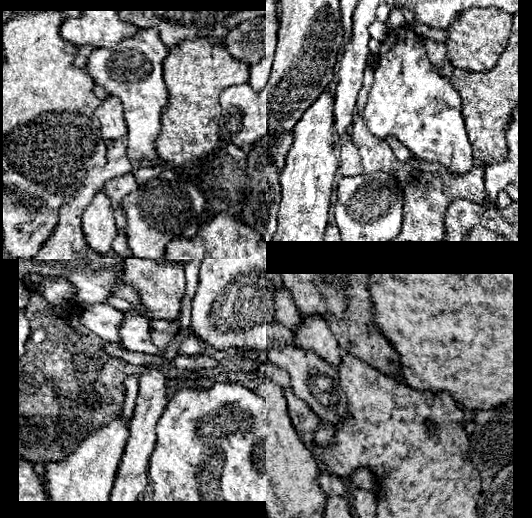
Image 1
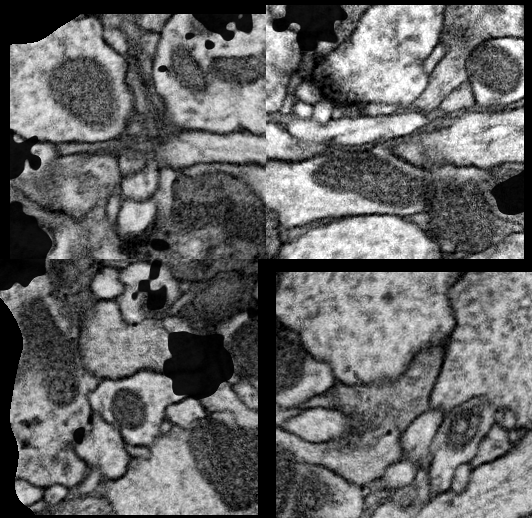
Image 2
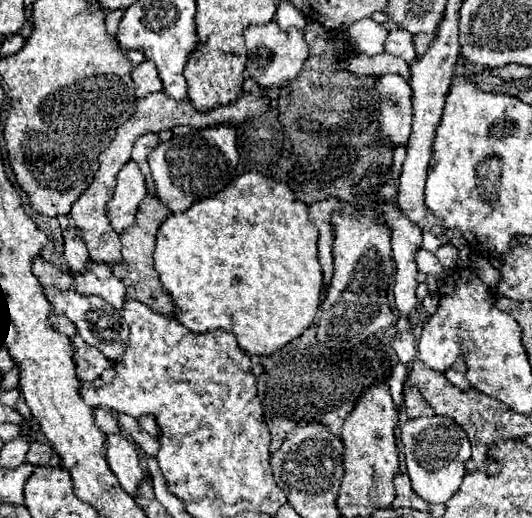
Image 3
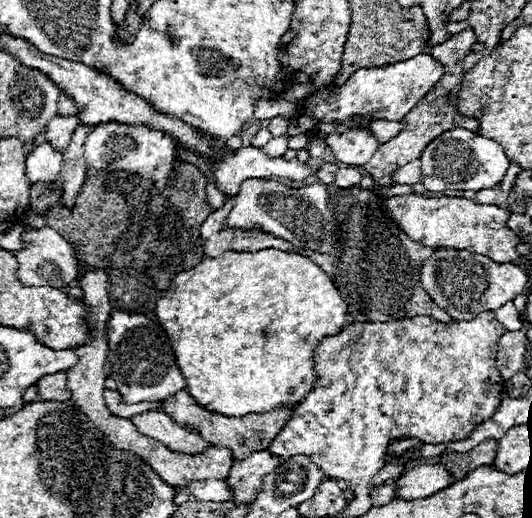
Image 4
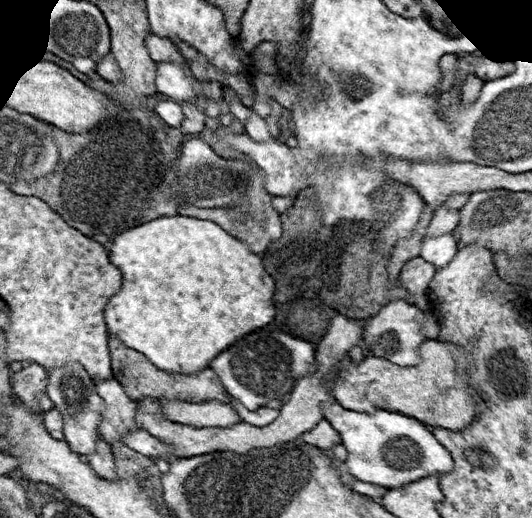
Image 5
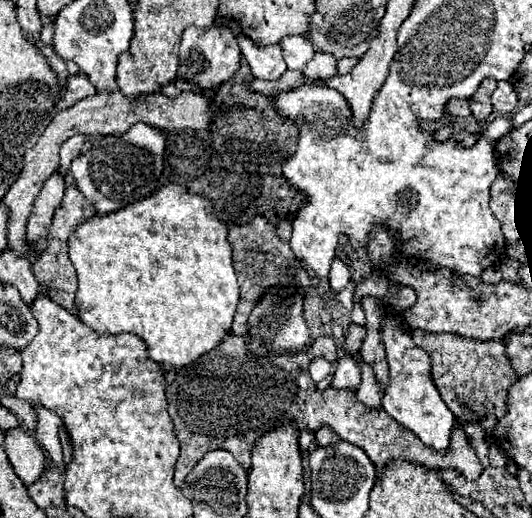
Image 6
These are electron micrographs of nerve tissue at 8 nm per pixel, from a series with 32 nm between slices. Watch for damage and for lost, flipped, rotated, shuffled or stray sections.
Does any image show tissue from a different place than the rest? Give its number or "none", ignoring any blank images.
none

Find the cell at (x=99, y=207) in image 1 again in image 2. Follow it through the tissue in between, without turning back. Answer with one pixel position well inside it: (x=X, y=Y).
(x=314, y=425)

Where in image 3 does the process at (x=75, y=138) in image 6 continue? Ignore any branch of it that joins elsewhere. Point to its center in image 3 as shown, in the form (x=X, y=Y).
(x=144, y=147)

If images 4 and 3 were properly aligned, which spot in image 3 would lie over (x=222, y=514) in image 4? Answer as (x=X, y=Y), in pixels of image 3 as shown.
(x=54, y=259)

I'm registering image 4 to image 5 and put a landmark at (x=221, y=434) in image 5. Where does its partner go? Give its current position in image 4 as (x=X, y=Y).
(x=144, y=442)

